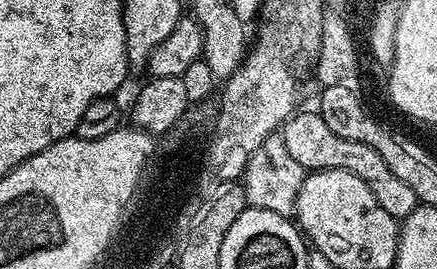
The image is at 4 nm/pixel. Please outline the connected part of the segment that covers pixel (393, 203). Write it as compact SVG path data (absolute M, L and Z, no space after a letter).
M297 111L289 116L282 125L282 135L286 138L286 147L306 170L319 170L322 168L337 168L338 170L350 170L350 174L358 174L366 186L378 198L378 206L386 210L397 222L402 222L409 214L418 207L418 201L414 190L407 182L400 181L386 166L386 162L379 154L370 150L370 146L362 146L362 142L350 142L350 138L342 138L322 122L319 111Z

